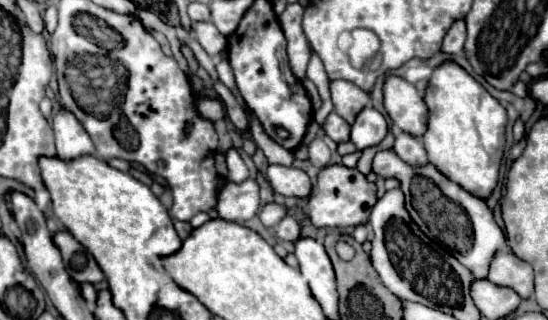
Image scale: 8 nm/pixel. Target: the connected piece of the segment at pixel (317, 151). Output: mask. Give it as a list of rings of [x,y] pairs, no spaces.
[[[316,137],[312,143],[310,143],[310,147],[308,147],[308,159],[310,159],[310,163],[312,165],[316,165],[316,167],[326,167],[328,163],[330,163],[330,149],[328,149],[328,145],[322,141],[322,137]]]

